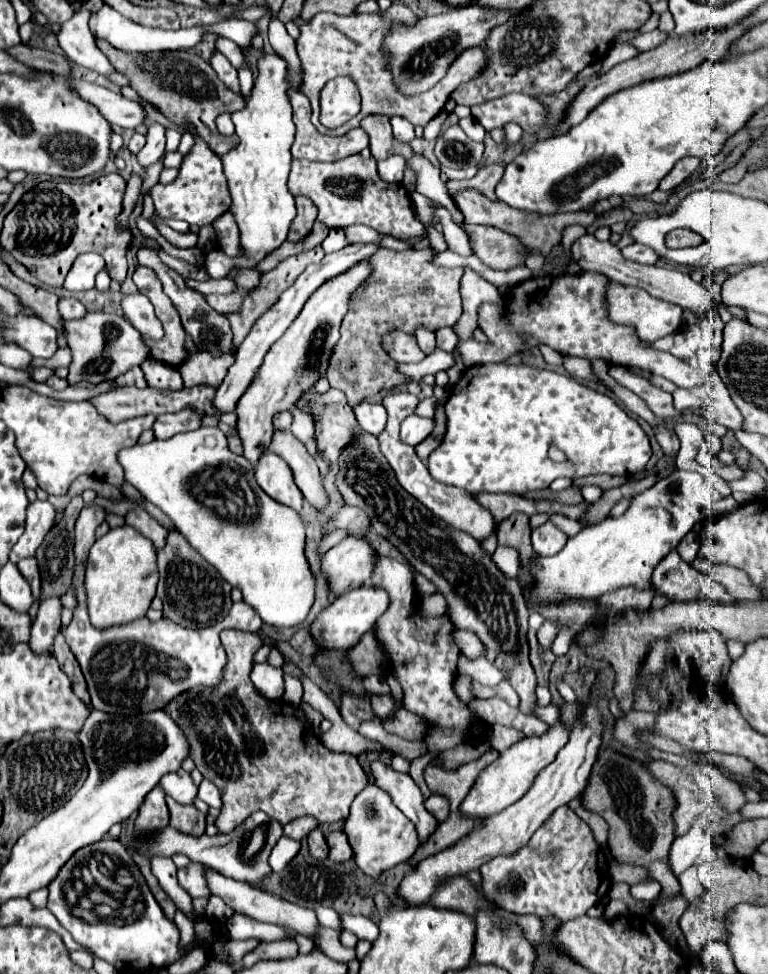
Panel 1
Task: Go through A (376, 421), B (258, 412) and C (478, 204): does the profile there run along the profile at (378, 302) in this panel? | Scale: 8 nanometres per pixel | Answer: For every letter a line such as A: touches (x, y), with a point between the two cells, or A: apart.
A: touches (360, 402)
B: touches (344, 316)
C: apart

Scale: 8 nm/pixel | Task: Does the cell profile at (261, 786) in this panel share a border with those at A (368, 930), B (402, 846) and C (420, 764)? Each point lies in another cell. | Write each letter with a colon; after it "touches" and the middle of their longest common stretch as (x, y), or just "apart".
A: apart
B: touches (353, 799)
C: apart

